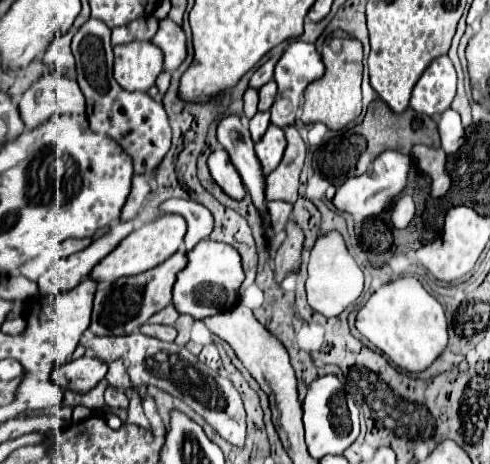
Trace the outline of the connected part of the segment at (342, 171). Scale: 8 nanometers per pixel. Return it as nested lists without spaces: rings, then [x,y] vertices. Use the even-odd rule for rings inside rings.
[[[381,99],[373,101],[367,109],[367,115],[363,119],[363,123],[357,123],[345,131],[339,131],[337,135],[333,135],[331,139],[327,139],[321,149],[315,155],[315,163],[319,167],[319,171],[335,185],[339,187],[343,183],[345,177],[349,175],[361,175],[369,169],[371,161],[383,153],[385,149],[397,149],[405,155],[411,155],[411,149],[417,143],[425,143],[425,145],[440,147],[440,138],[438,127],[435,121],[429,116],[417,115],[411,107],[397,115],[393,113]],[[435,129],[435,131],[433,131]],[[425,133],[425,135],[423,135]]]

